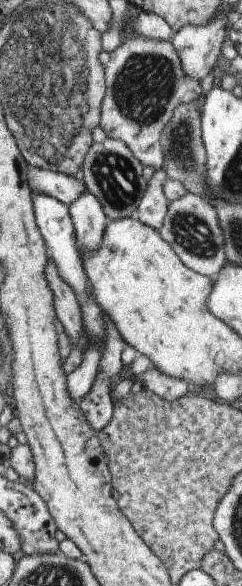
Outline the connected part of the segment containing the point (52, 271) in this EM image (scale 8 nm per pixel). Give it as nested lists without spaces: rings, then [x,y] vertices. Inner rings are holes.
[[[49,258],[44,276],[54,297],[55,317],[61,323],[68,339],[69,353],[62,362],[62,370],[66,375],[69,375],[77,369],[83,359],[83,351],[80,349],[82,323],[80,322],[78,303],[72,289],[59,279],[55,266]]]

